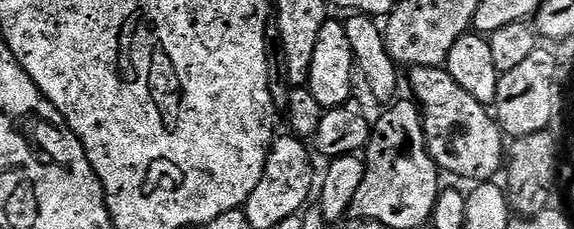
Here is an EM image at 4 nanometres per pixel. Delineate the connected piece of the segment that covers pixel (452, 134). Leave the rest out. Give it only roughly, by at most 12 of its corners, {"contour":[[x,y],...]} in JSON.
{"contour":[[444,67],[407,74],[428,153],[488,183],[506,137]]}

